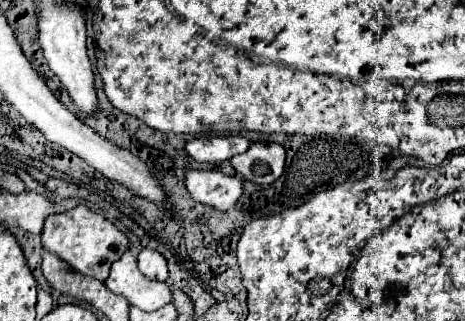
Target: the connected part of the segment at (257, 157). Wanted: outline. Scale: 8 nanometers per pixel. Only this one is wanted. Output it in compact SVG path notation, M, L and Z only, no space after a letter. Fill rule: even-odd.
M253 143L245 153L235 155L231 159L231 165L245 181L251 181L251 183L273 183L273 181L277 181L283 175L285 149L281 145L277 145L277 143Z

